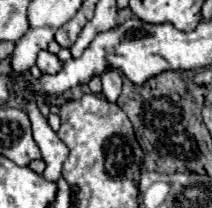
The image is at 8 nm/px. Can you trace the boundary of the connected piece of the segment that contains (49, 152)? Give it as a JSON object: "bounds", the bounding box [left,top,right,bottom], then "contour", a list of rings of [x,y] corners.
{"bounds":[24,98,68,182],"contour":[[[26,98],[26,100],[24,100],[24,112],[28,112],[28,116],[30,116],[34,140],[36,140],[36,144],[38,144],[40,152],[42,152],[42,160],[46,162],[46,168],[44,168],[42,176],[44,176],[46,180],[58,182],[62,164],[64,164],[66,156],[68,156],[68,148],[66,148],[66,144],[58,138],[58,134],[50,128],[48,120],[40,114],[40,110],[38,110],[38,106],[36,106],[36,100]]]}

